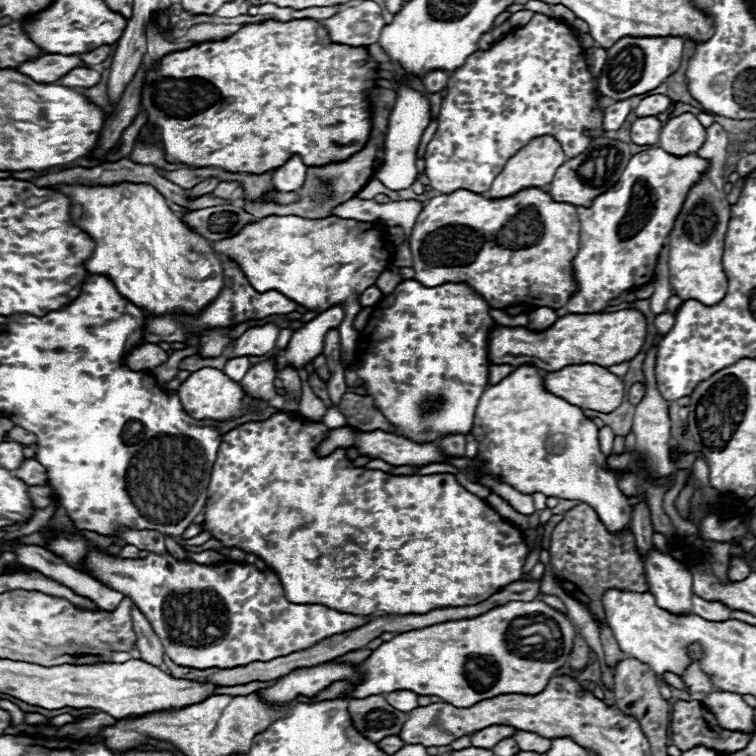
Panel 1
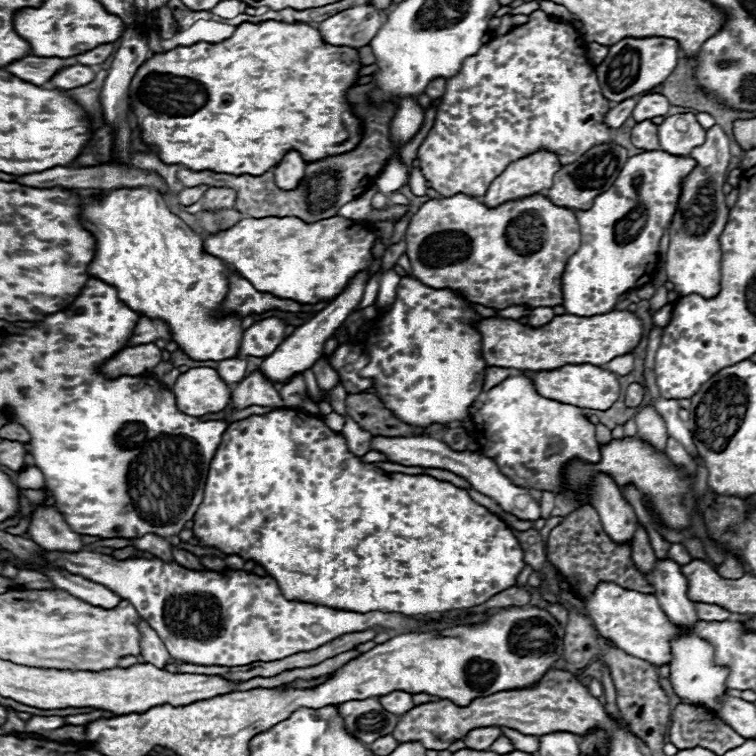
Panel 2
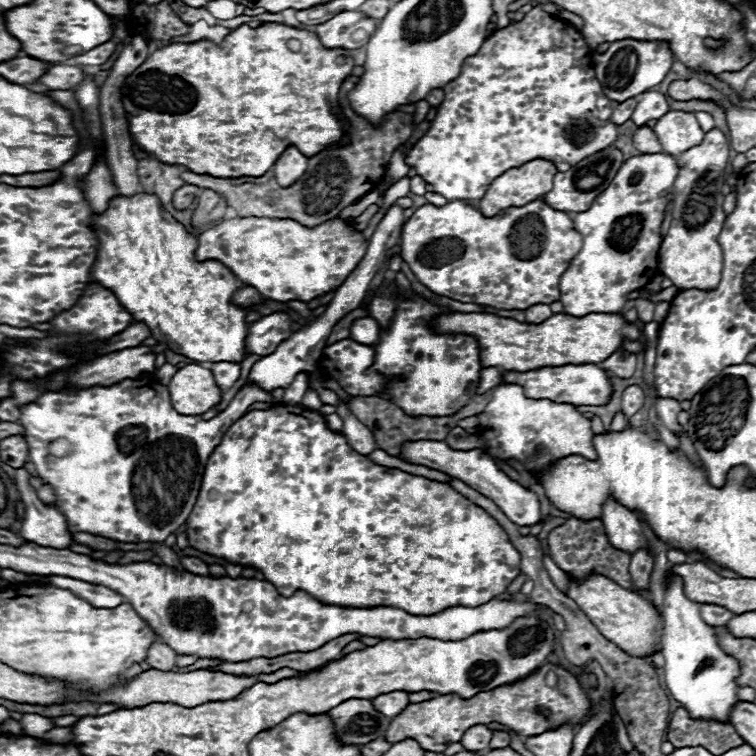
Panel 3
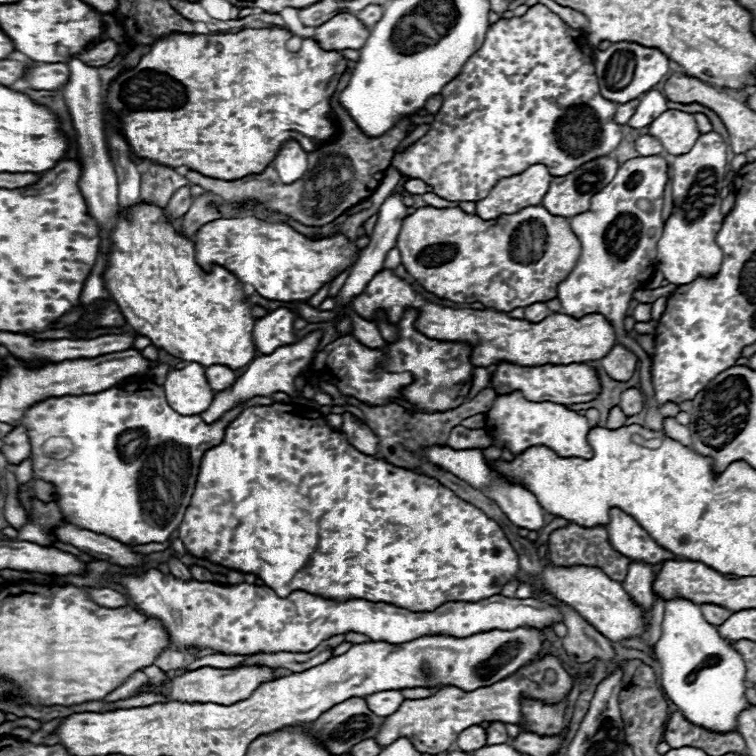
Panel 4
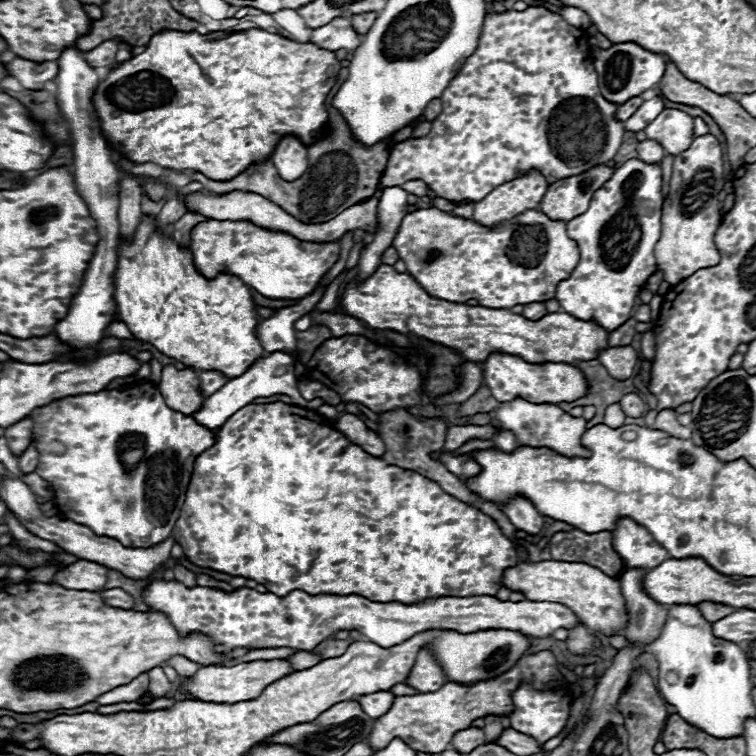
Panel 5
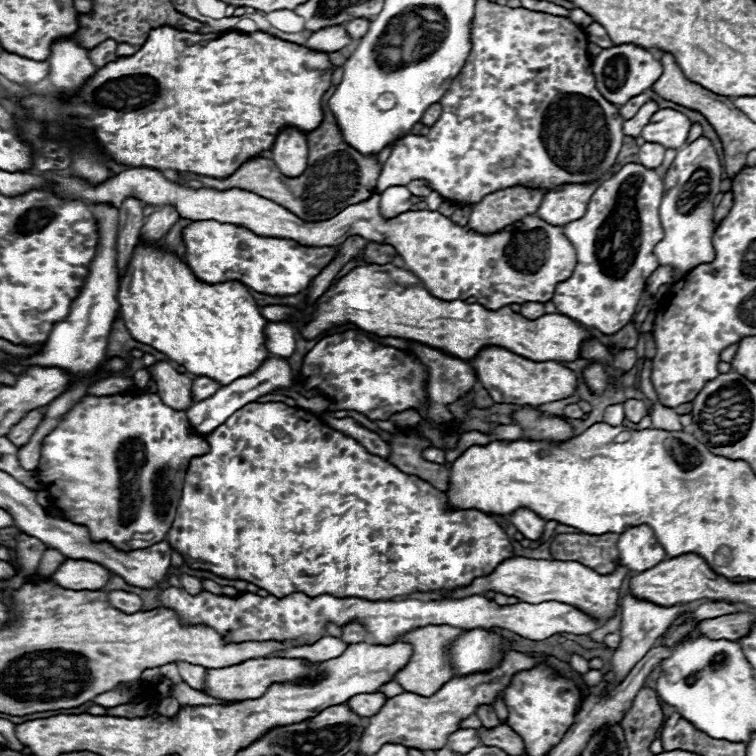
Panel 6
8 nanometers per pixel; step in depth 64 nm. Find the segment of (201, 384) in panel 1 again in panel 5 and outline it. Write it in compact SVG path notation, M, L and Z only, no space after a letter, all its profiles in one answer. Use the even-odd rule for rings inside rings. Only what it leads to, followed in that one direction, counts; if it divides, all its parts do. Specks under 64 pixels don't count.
M164 366L160 376L160 394L164 402L178 412L192 414L204 402L198 390L198 374L192 368L176 370L174 366Z

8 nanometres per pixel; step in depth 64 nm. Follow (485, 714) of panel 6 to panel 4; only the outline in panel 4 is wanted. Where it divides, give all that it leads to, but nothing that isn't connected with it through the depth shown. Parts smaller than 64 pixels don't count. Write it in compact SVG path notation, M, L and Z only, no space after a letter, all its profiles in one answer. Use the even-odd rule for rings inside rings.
M488 722L486 728L486 744L504 744L508 740L506 728L502 722Z

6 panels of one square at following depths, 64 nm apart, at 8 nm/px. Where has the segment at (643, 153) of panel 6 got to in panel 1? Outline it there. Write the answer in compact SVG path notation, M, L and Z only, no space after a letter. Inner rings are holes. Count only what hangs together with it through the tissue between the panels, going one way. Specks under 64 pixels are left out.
M646 116L646 118L638 118L632 124L632 142L638 146L656 146L658 144L658 136L660 136L660 128L662 122L656 116Z

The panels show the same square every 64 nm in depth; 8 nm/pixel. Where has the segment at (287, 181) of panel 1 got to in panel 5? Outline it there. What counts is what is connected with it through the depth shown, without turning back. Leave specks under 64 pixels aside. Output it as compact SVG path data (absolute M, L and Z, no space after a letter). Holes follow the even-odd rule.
M282 136L272 152L272 162L284 180L298 180L308 168L308 148L298 136Z

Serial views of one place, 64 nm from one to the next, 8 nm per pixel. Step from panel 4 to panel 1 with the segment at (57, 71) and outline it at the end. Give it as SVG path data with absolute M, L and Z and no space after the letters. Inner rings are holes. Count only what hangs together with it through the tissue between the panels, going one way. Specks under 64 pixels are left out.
M74 68L66 76L62 76L56 84L68 86L68 88L90 88L98 84L98 80L100 80L100 72L92 68Z

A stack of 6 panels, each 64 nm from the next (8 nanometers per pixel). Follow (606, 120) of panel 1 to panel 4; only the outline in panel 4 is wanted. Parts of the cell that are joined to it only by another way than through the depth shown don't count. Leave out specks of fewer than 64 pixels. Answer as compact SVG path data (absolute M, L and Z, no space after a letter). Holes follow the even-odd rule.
M636 98L636 100L630 100L628 104L620 104L618 108L616 108L616 114L614 114L614 120L618 122L618 124L626 124L628 120L630 120L630 116L634 114L634 110L636 110L636 106L640 104L640 98Z

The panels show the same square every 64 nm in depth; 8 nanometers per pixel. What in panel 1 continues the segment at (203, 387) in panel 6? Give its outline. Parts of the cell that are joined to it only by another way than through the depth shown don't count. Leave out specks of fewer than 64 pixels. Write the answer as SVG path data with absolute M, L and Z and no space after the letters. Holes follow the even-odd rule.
M240 356L240 358L230 358L230 360L226 362L226 366L222 368L222 372L224 372L230 380L240 382L240 380L244 378L244 374L248 372L248 368L250 368L248 358L246 358L246 356Z

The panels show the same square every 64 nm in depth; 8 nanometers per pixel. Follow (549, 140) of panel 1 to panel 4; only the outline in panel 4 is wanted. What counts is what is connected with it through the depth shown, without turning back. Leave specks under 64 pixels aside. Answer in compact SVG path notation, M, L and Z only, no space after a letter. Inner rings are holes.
M534 164L522 174L500 180L492 192L476 202L476 216L482 220L496 220L504 214L520 212L526 206L536 206L548 192L552 176L546 166Z

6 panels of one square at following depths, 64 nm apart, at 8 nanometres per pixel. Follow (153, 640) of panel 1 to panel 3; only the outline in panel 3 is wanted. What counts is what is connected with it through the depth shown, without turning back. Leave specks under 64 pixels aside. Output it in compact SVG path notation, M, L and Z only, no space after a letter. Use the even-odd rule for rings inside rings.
M154 642L152 648L148 650L148 664L156 670L162 672L170 672L176 666L176 658L180 654L176 654L172 648L168 648L168 644L162 642Z

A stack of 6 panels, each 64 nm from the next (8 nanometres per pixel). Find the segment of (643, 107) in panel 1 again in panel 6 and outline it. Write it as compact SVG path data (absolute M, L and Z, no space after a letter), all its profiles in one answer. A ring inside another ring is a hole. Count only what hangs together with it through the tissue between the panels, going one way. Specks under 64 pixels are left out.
M648 102L648 104L644 104L644 108L640 108L640 112L632 118L632 120L626 120L624 122L624 134L626 136L632 136L632 138L638 138L640 136L640 132L642 132L642 128L644 128L644 124L648 124L648 120L650 120L650 116L652 116L652 112L656 112L658 110L658 106L656 106L656 102Z

